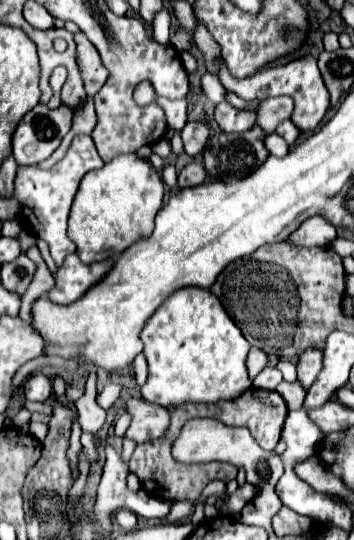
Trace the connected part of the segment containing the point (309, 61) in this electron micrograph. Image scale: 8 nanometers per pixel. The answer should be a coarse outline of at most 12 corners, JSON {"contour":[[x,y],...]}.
{"contour":[[314,56],[234,78],[218,78],[242,100],[290,96],[292,122],[314,130],[330,108]]}

